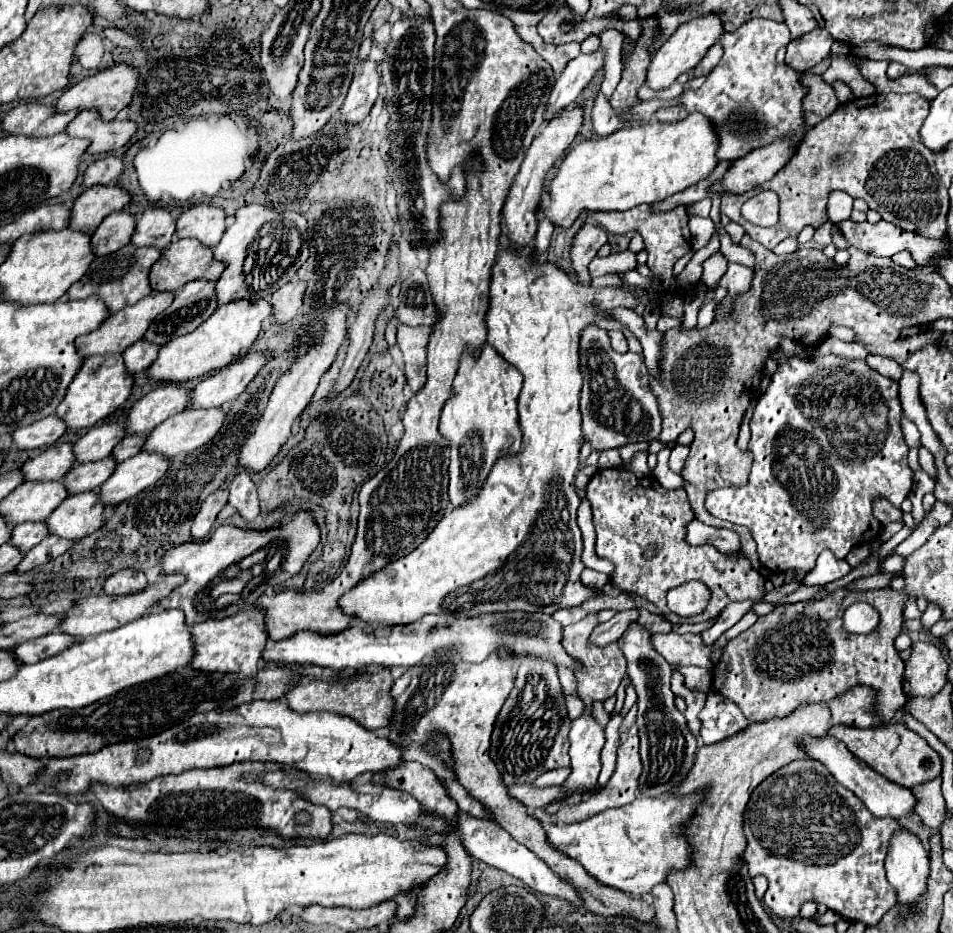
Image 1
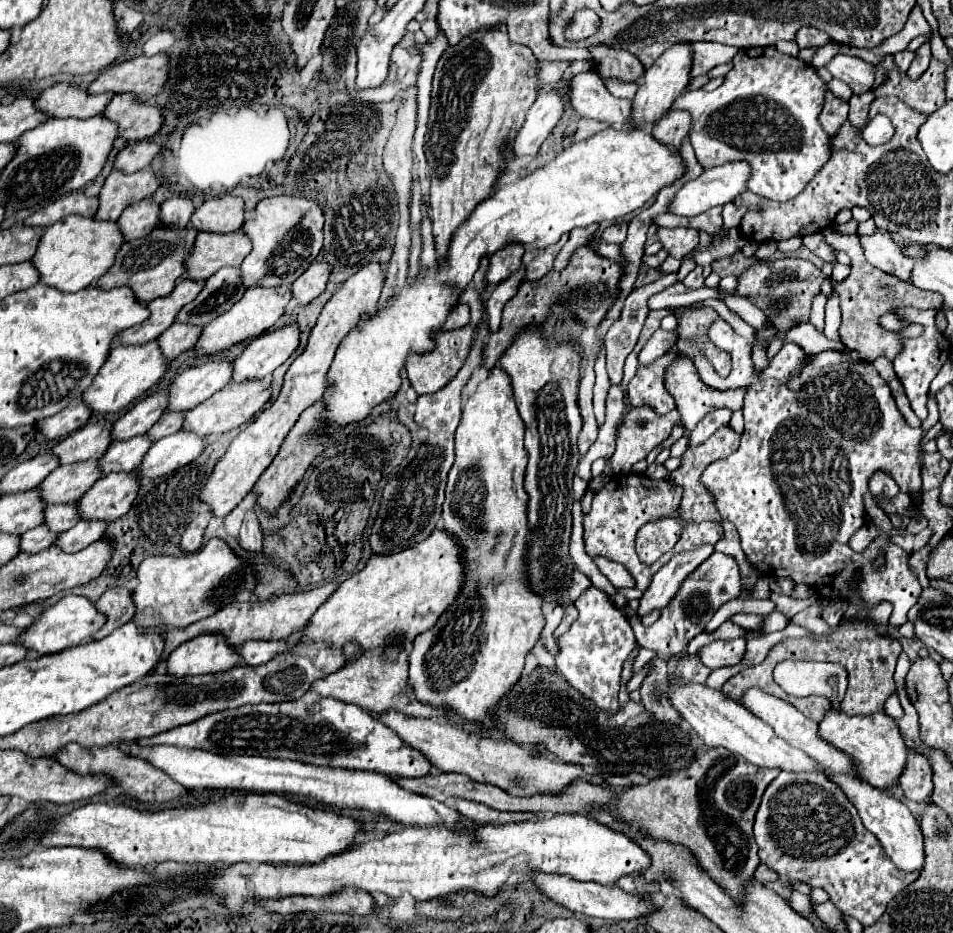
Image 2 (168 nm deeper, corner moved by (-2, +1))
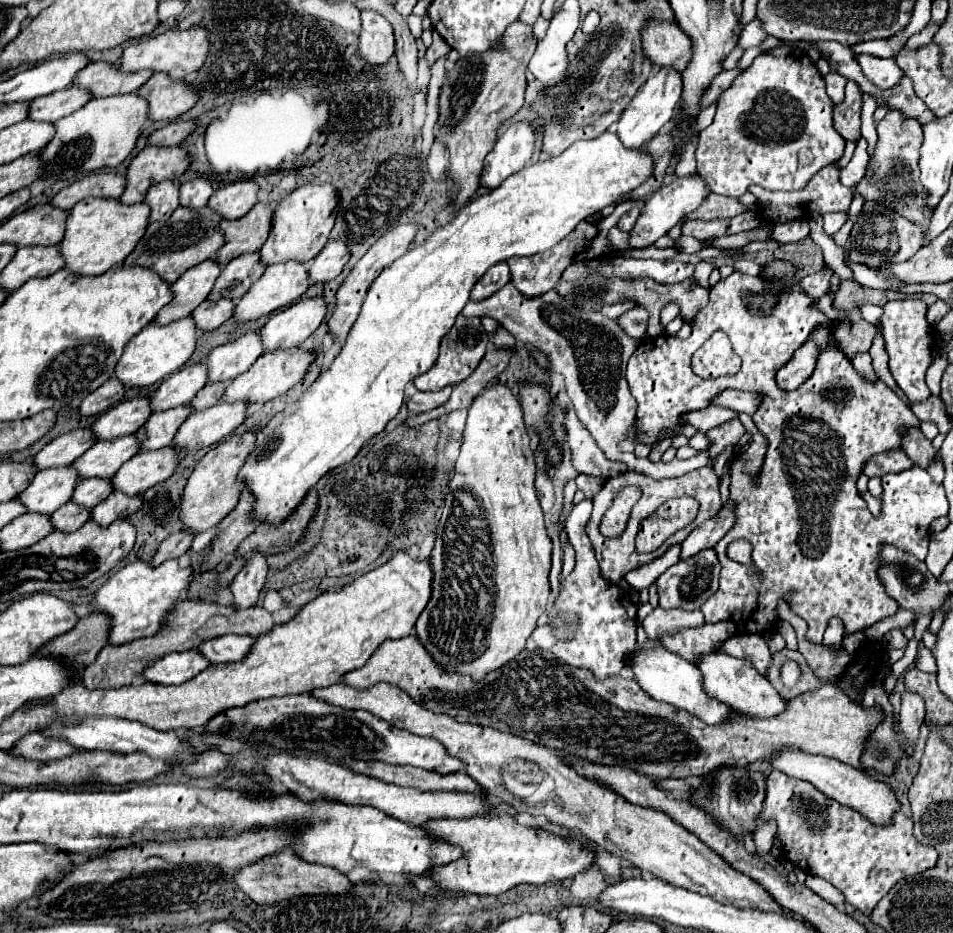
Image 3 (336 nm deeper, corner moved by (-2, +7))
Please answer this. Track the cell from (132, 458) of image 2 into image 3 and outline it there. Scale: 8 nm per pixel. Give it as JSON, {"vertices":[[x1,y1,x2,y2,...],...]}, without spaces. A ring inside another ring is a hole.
{"vertices":[[175,407,163,413,153,413,147,423,143,427,139,427,139,431,135,433,141,451,157,451,163,449,171,443,175,431,179,429,179,425,183,423,183,419,189,417,191,411,187,411,187,407]]}

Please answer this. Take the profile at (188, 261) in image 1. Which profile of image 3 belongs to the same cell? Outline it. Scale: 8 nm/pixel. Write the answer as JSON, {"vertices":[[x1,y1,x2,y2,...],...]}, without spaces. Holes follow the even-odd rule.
{"vertices":[[257,203,245,217,235,221,221,221,221,233,225,237,223,247,217,251,215,261,223,267,231,259,243,253,255,253,269,235,271,209,263,203]]}

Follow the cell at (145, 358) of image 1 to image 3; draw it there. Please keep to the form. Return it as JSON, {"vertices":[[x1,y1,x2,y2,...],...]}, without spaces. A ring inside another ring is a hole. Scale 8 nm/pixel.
{"vertices":[[221,299,219,303,211,303,211,301,203,301,193,313,191,319,195,321,197,329,201,331,213,331,217,329,221,323,225,323,231,317,235,303,229,299]]}

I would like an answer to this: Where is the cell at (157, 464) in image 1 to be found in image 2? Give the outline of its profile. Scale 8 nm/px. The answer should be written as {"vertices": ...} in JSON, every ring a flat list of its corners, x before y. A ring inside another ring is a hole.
{"vertices":[[179,431,169,437,163,437,151,445,147,451,139,473,143,479,155,479,167,475,179,467,189,465,205,451,205,437,199,437,191,431]]}

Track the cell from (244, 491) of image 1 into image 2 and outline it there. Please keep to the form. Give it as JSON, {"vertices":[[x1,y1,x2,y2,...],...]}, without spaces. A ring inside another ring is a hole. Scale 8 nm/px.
{"vertices":[[253,509,247,511,247,515,243,519,243,525,239,531,239,543,249,553,261,553,261,549,263,549,263,535,261,535,259,521,257,521,257,515]]}

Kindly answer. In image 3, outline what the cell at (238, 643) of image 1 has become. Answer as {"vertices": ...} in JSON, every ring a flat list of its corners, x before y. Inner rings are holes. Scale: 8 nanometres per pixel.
{"vertices":[[199,649,171,653,159,659,159,663,151,665,147,671,143,671,143,679,161,685,179,685,195,677,199,671,205,671,209,665,211,661,203,657]]}

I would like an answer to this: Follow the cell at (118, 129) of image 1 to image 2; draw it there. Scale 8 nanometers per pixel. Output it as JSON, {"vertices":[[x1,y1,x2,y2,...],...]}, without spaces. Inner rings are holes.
{"vertices":[[129,93,115,95,103,115,111,117,111,121,117,121,119,135,129,141,149,139,163,125,163,115,157,105,135,101,135,97,131,97]]}

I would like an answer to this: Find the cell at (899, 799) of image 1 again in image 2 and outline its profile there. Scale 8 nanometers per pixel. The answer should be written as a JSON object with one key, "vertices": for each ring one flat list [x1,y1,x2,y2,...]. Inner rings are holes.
{"vertices":[[751,687,741,697,741,705,745,705,753,715,757,715,767,725,771,725,773,731,781,739,785,739,789,745,795,745,797,749,803,749,811,759,815,759,819,765,823,765,823,769,831,769,833,773,853,773,853,775,857,775,857,771,853,769,855,767,855,761,851,761,851,757,847,757,845,753,839,753,837,749,833,749,833,745,829,745,827,741,821,741,819,735,817,735,817,723,811,721,811,719,807,719,803,713,799,713,787,701,777,699,773,695,767,695,767,693]]}

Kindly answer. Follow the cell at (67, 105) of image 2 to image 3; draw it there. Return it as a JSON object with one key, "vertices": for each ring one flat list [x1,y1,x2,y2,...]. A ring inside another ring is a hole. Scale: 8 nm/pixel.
{"vertices":[[99,61,99,63,89,63,85,69,81,69,75,75,71,85,87,89,87,91,91,91,93,99,99,99,99,97,133,93,145,81,147,81,147,71,119,75,119,71,115,71,113,65]]}

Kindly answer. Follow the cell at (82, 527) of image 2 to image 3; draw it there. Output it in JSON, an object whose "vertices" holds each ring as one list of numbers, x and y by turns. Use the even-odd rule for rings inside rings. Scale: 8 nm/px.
{"vertices":[[111,493,103,503,99,503,91,511,91,521,95,521,99,527,107,527,117,519,125,519,127,515,135,513,141,507,141,495,127,497,119,493]]}

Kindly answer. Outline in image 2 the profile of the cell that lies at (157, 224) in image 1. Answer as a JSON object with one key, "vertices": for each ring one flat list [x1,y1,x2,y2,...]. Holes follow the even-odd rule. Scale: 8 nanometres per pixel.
{"vertices":[[173,195,165,203,161,203,161,223,171,225,173,229,181,229,189,223,193,211,195,211,195,203,189,197]]}

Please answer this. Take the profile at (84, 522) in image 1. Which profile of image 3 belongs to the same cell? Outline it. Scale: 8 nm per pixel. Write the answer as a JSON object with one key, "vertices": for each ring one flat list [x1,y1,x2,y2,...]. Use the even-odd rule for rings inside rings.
{"vertices":[[163,447,159,451,145,451,135,457,131,457,119,471,109,479,113,485,113,491,121,491,125,495,139,495,147,491,147,487,153,487,155,483,161,483,175,471,179,463,179,453,171,447]]}

